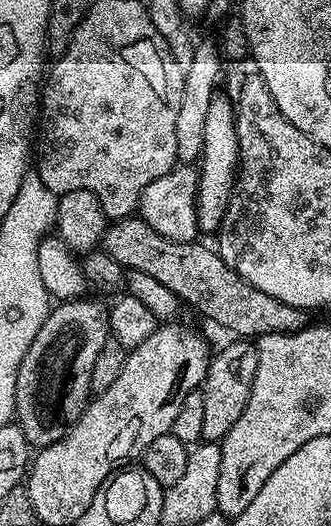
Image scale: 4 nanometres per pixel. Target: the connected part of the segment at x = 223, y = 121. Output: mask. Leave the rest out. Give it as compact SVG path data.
M215 94L209 102L209 111L205 121L205 146L203 158L197 164L199 170L199 189L195 205L199 219L200 233L218 233L223 216L231 201L231 193L235 187L235 178L239 171L239 143L237 142L237 126L235 125L235 106L232 97L226 94Z

